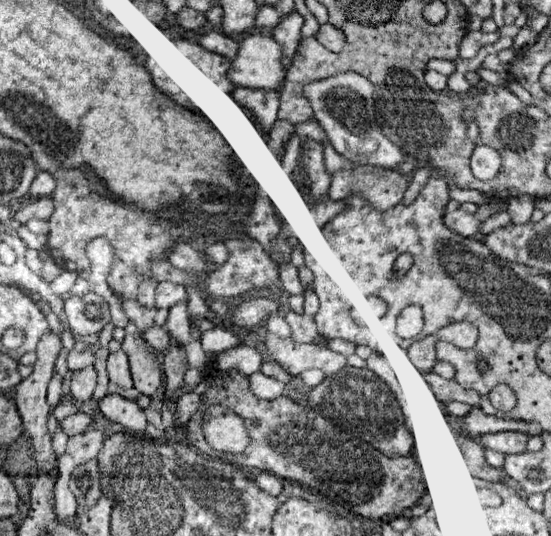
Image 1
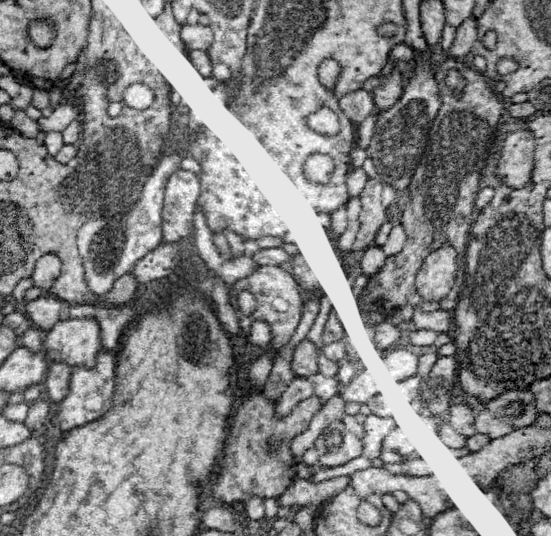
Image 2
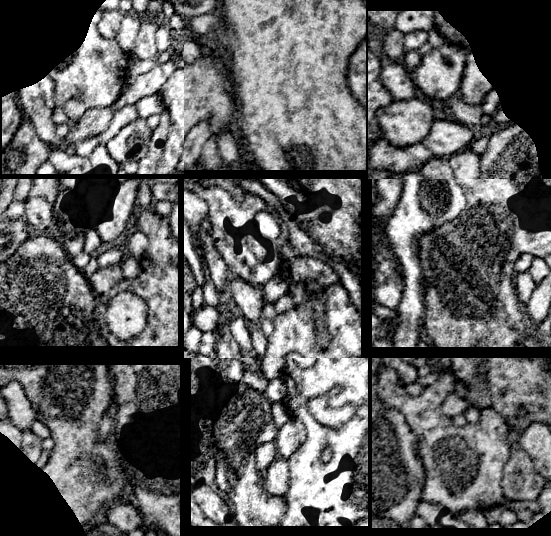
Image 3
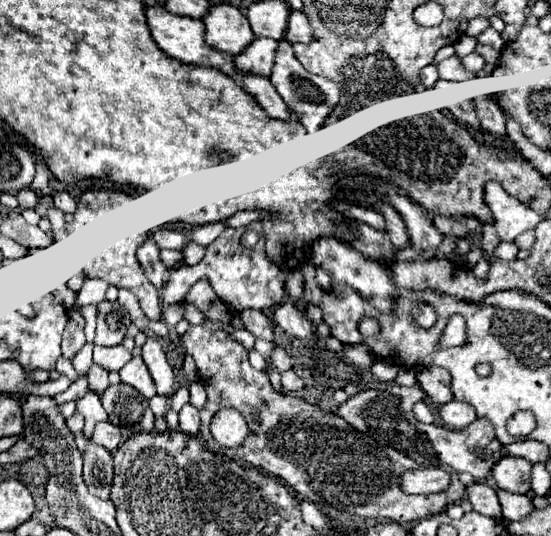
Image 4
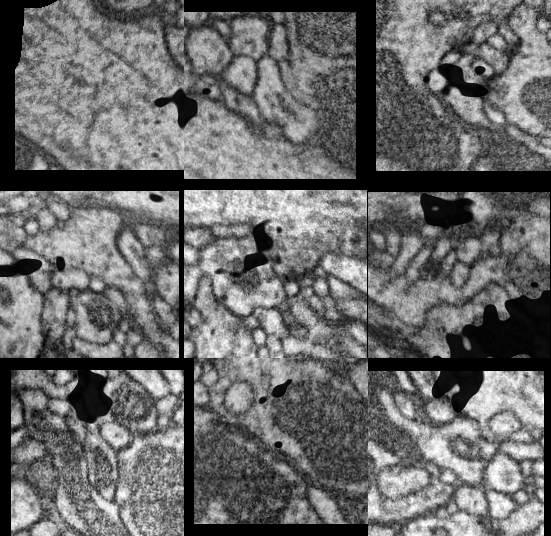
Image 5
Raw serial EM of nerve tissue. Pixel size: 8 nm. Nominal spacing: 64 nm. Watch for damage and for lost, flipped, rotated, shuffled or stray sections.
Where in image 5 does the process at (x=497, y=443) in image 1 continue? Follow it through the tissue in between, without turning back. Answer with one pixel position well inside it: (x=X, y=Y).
(x=503, y=474)

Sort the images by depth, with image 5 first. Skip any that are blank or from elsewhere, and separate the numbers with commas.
5, 4, 3, 2, 1

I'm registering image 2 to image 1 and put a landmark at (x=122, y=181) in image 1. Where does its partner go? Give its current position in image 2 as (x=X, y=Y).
(x=201, y=436)

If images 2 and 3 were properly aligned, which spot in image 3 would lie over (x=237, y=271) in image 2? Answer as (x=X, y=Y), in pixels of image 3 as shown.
(x=292, y=253)

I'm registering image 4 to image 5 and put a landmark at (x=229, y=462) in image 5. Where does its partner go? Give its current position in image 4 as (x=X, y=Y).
(x=224, y=488)

